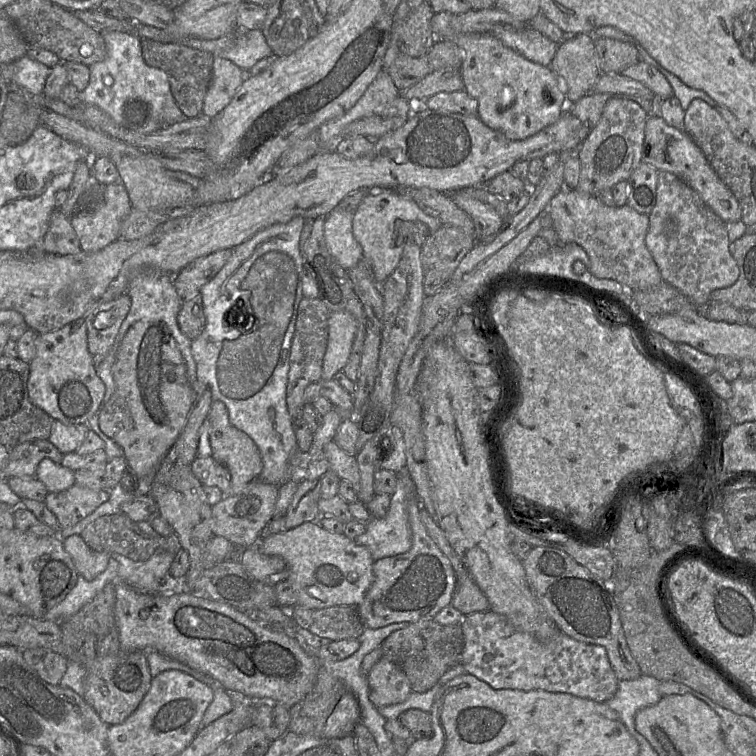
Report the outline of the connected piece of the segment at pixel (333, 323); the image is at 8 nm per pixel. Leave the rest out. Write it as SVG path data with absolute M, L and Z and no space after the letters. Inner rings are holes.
M346 310L331 312L328 320L328 342L322 365L322 380L332 380L336 373L343 371L352 353L357 332L357 321Z

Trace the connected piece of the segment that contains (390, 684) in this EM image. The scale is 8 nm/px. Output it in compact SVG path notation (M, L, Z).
M385 658L373 665L367 679L369 699L376 708L401 703L412 691L404 671Z

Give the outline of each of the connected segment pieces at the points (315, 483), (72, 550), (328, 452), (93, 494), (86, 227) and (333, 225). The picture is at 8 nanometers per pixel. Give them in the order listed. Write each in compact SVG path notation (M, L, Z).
M303 479L284 516L287 530L320 517L318 501L321 498L320 480Z
M80 535L63 539L63 547L70 555L77 573L87 581L95 579L107 567L109 555L92 550Z
M334 440L327 443L322 448L322 451L329 462L329 470L334 472L340 480L350 482L359 499L361 485L356 456L347 454L335 443Z
M78 484L72 485L70 488L60 492L48 492L45 497L44 504L55 515L59 530L66 529L76 525L79 521L91 514L100 505L109 499L110 490L92 490Z
M120 182L106 185L99 202L89 209L74 212L70 218L80 241L81 250L85 253L94 253L118 240L121 224L131 209L128 193Z
M339 205L325 217L324 236L328 250L346 271L354 268L363 258L363 250L353 235L354 211Z

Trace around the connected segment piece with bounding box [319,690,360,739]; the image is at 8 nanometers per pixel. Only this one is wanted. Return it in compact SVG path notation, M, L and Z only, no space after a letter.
M346 691L327 718L319 737L325 739L340 739L352 735L355 726L360 721L360 708L356 697Z

